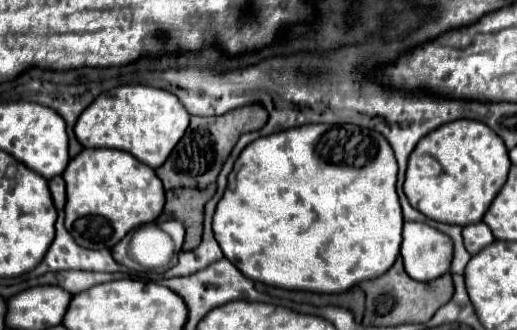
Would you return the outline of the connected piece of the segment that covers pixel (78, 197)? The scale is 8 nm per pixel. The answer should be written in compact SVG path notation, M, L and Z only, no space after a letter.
M83 149L77 157L69 161L63 179L67 183L67 205L65 205L65 227L71 237L87 249L111 249L121 241L127 231L137 229L143 223L153 223L165 205L165 191L161 179L151 167L137 161L131 153L119 149Z

